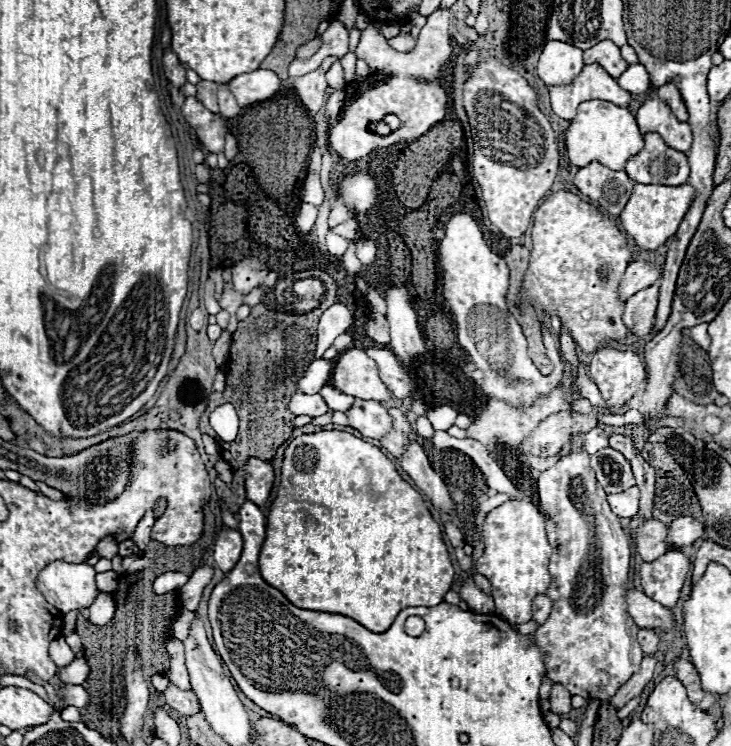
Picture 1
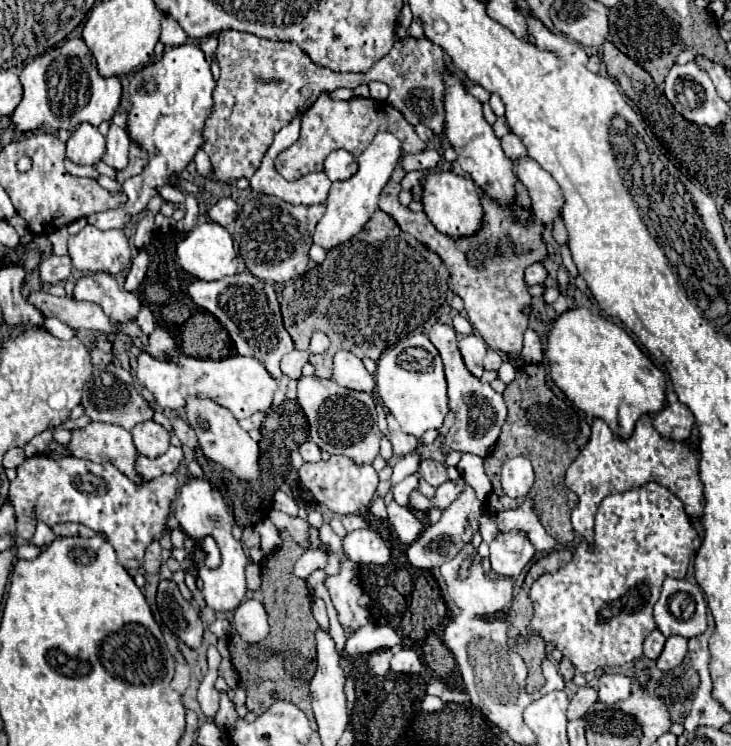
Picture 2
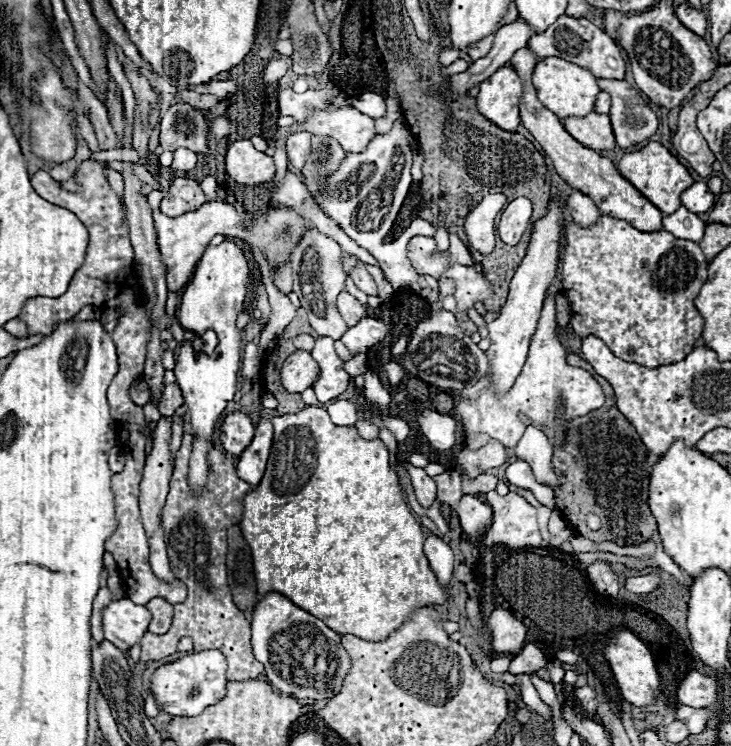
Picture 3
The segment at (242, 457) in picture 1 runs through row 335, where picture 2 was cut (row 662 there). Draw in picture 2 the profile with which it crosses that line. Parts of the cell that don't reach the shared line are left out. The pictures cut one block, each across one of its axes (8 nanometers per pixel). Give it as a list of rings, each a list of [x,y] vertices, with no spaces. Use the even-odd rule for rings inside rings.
[[[282,532],[282,546],[268,556],[266,566],[262,564],[262,588],[268,588],[268,622],[270,622],[270,634],[256,642],[246,644],[240,640],[240,636],[232,630],[230,634],[230,652],[232,652],[232,664],[236,666],[240,674],[240,684],[248,692],[246,706],[248,710],[264,712],[272,702],[276,700],[290,700],[294,702],[312,722],[312,730],[316,730],[316,720],[310,706],[310,692],[308,684],[312,676],[316,674],[316,640],[314,632],[318,630],[318,622],[312,616],[312,596],[304,580],[296,578],[292,568],[296,560],[310,548],[304,548],[294,542],[294,538],[288,532]]]

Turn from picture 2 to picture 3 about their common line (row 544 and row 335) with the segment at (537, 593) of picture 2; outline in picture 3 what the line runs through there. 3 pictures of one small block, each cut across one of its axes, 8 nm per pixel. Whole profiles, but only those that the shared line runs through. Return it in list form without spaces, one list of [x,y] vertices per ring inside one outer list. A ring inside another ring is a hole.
[[[602,214],[594,224],[586,226],[586,228],[578,226],[576,222],[566,222],[564,224],[564,244],[562,244],[562,250],[560,250],[560,260],[562,260],[562,286],[564,286],[562,292],[568,298],[570,308],[572,308],[570,326],[574,330],[574,334],[578,334],[580,338],[586,338],[588,334],[594,334],[600,340],[604,340],[606,346],[618,358],[622,358],[626,362],[636,362],[636,364],[646,366],[646,368],[658,368],[658,366],[666,366],[666,364],[684,360],[692,352],[692,346],[700,338],[702,324],[704,324],[700,312],[694,306],[694,300],[696,300],[700,288],[704,286],[704,282],[708,280],[708,262],[706,262],[706,258],[704,258],[704,254],[702,254],[702,250],[700,250],[700,246],[696,242],[674,238],[666,230],[660,230],[660,232],[640,232],[634,226],[630,226],[626,220],[618,220],[618,218]]]

